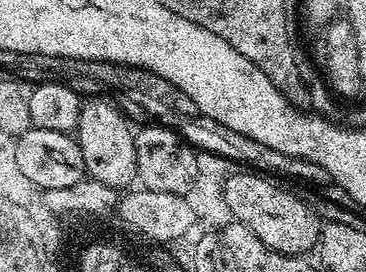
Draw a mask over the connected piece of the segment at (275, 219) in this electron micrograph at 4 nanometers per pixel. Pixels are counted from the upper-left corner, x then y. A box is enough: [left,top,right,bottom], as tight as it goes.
[223,170,320,256]

